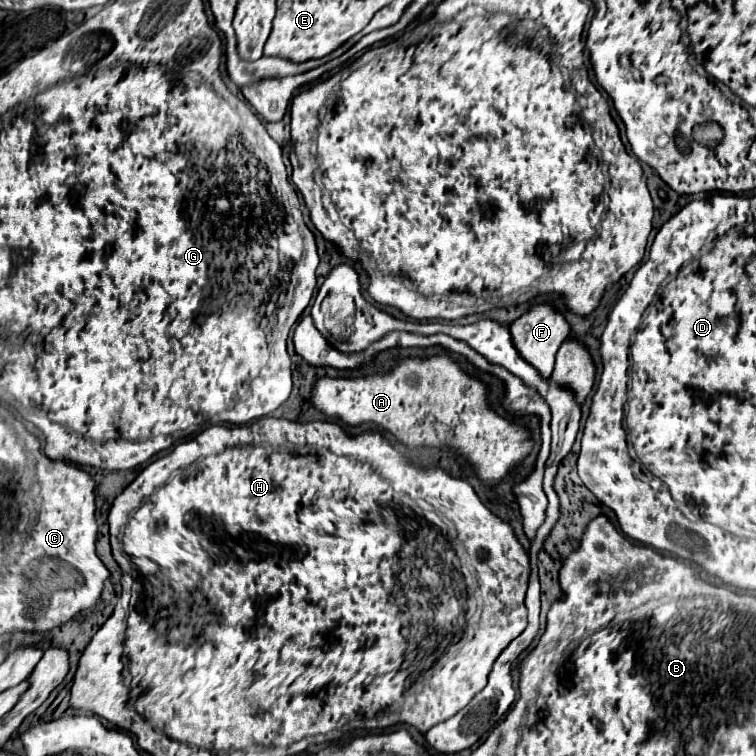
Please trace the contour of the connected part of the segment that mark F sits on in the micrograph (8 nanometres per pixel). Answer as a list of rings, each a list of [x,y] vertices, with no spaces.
[[[535,305],[529,309],[529,313],[525,313],[523,317],[519,317],[513,325],[511,325],[511,339],[513,345],[517,347],[519,355],[533,365],[539,375],[551,377],[553,365],[555,365],[555,353],[559,351],[561,343],[569,337],[569,323],[565,321],[565,317],[561,313],[557,313],[551,305]]]

